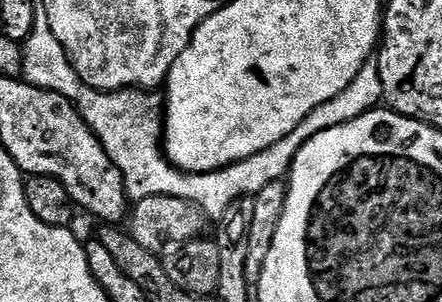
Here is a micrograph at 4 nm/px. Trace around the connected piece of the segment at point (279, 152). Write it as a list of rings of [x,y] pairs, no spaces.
[[[44,33],[40,39],[30,39],[22,44],[24,59],[22,78],[33,87],[61,93],[68,101],[74,103],[75,108],[79,110],[79,116],[87,122],[91,132],[101,141],[113,165],[117,165],[123,178],[123,187],[127,190],[128,200],[138,201],[154,195],[181,197],[194,207],[198,207],[204,216],[212,221],[220,220],[226,210],[239,198],[261,193],[265,185],[273,185],[273,181],[283,179],[290,172],[299,150],[314,135],[353,121],[366,111],[376,110],[383,99],[378,66],[368,65],[361,69],[361,73],[357,73],[351,84],[341,89],[341,93],[337,93],[337,97],[313,109],[313,113],[309,113],[309,117],[305,117],[305,121],[301,121],[301,125],[297,125],[297,129],[293,129],[289,137],[281,137],[277,145],[269,145],[269,149],[228,167],[190,175],[187,171],[174,167],[166,157],[163,148],[165,99],[160,92],[158,95],[158,90],[94,91],[81,81],[55,35]]]

